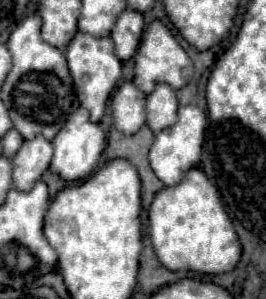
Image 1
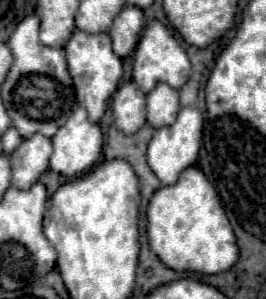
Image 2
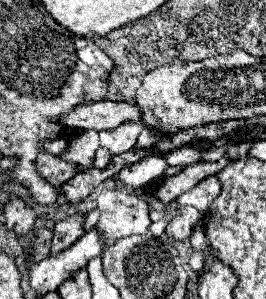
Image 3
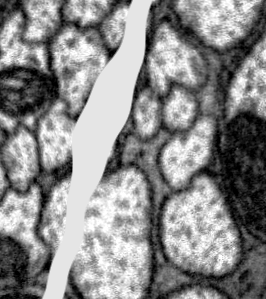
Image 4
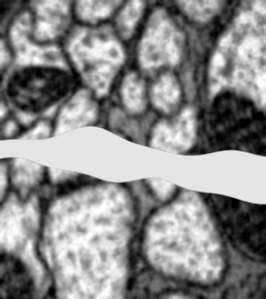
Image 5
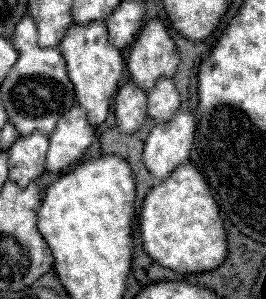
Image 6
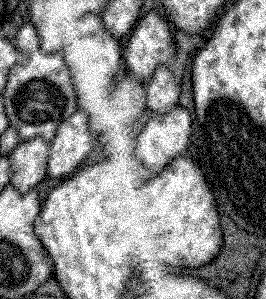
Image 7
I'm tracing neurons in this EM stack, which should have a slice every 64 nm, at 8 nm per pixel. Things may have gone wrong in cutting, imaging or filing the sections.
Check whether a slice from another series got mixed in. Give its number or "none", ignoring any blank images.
3

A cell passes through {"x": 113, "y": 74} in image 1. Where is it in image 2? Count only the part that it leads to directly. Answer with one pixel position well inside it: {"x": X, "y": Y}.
{"x": 96, "y": 69}

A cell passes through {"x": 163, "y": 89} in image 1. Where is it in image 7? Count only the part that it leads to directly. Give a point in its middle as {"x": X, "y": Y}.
{"x": 162, "y": 93}

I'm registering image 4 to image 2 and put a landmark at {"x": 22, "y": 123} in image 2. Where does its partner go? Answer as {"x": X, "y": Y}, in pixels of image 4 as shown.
{"x": 2, "y": 117}

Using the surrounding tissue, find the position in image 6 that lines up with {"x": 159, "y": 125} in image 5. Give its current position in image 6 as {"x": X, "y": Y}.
{"x": 156, "y": 133}

